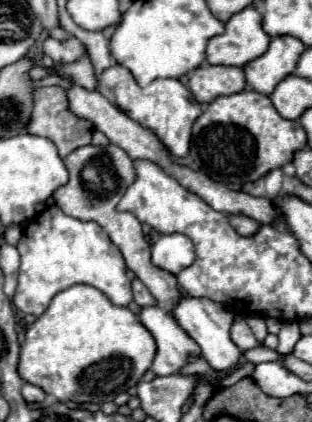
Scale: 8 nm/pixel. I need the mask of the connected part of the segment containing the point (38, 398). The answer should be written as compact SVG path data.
M24 384L24 386L22 386L22 396L24 396L24 400L30 402L30 404L40 404L40 402L46 400L44 390L38 388L38 386L34 386L34 384Z

